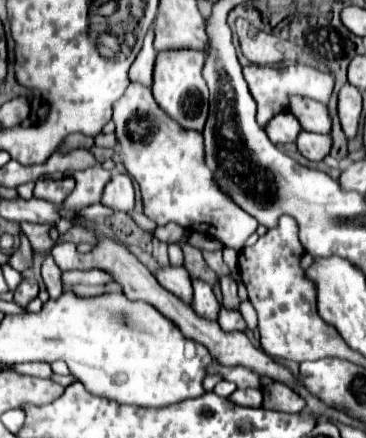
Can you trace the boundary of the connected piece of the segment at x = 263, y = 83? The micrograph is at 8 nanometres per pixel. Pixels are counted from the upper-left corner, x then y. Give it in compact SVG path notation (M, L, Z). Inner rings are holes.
M248 65L242 71L244 71L244 79L250 87L250 93L258 105L258 125L260 127L266 127L274 115L288 111L292 95L310 97L310 99L316 99L316 101L322 101L328 105L328 101L332 97L332 89L334 89L334 77L330 73L322 73L308 65L288 65L282 69Z

